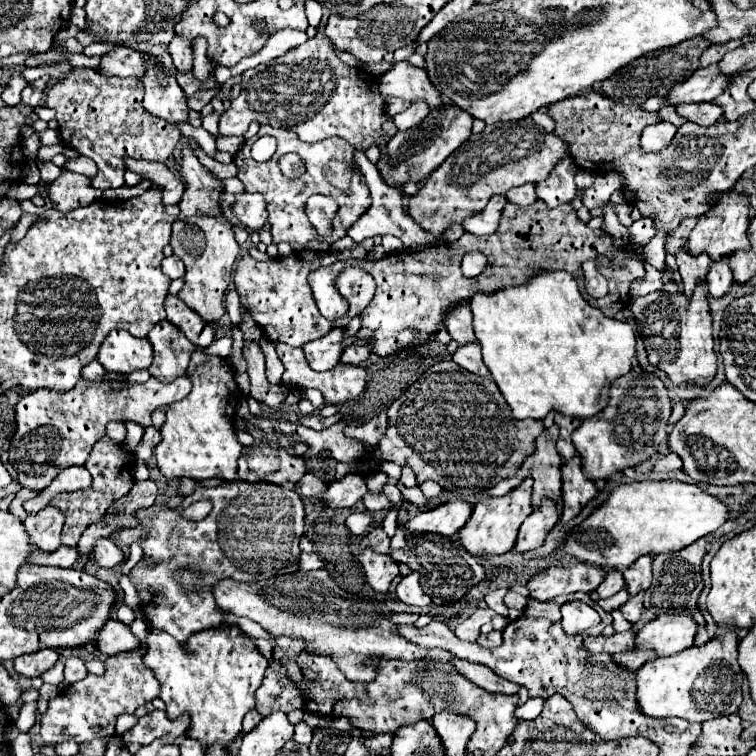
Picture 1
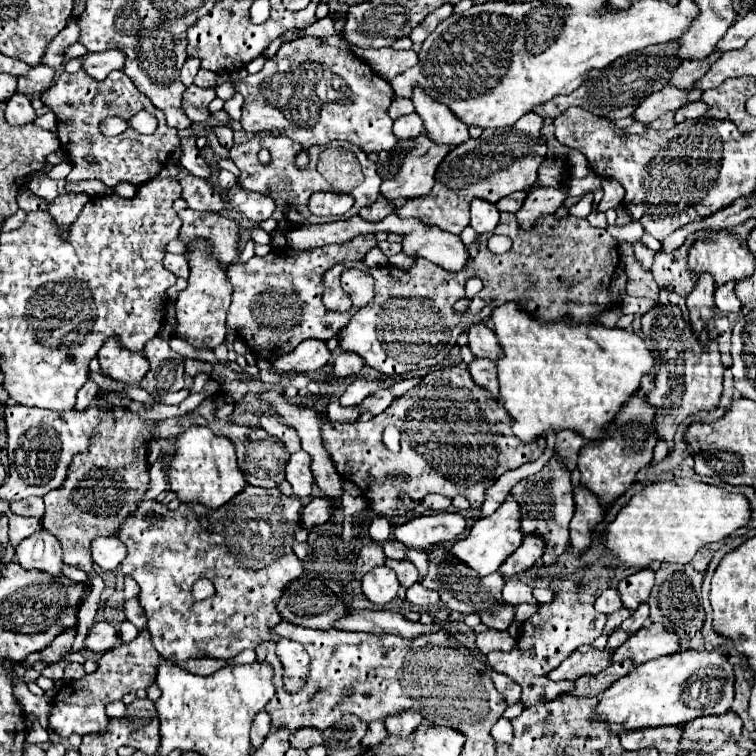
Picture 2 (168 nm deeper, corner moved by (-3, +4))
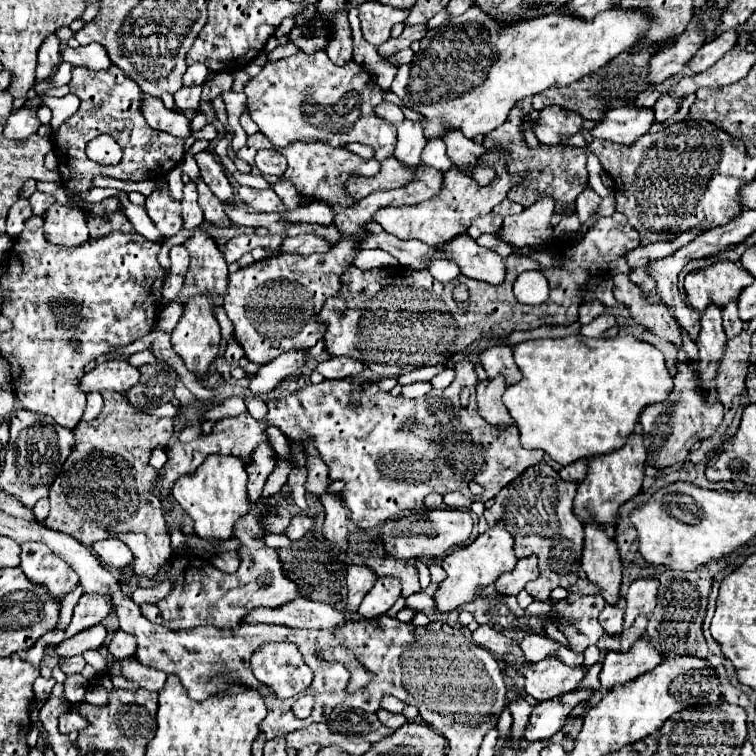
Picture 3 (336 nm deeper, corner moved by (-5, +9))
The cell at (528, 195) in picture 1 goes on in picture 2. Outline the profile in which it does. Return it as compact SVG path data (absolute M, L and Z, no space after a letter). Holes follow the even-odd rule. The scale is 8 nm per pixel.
M520 190L520 192L514 192L514 194L498 200L498 202L496 202L496 208L498 208L500 212L512 212L512 214L516 214L516 212L520 210L520 206L522 206L524 200L526 200L526 192Z

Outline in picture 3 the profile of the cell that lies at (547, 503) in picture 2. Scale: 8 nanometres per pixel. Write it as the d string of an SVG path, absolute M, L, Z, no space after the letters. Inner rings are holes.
M536 465L530 469L532 477L516 477L508 483L496 497L494 505L484 511L488 525L504 519L508 531L514 537L514 549L518 559L526 555L538 555L540 577L530 581L526 589L534 599L548 599L550 591L556 587L568 589L580 575L580 557L584 545L582 523L572 511L572 501L578 489L578 483L564 481L548 465Z

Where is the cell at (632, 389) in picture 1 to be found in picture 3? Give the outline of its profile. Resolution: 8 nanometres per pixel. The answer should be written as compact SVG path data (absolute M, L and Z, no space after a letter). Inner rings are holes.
M632 433L628 441L618 451L606 453L604 457L592 457L588 461L588 473L584 481L578 485L578 493L574 499L574 513L580 521L594 519L596 523L616 523L618 507L632 499L642 489L644 479L644 465L646 463L646 449L642 443L642 435Z

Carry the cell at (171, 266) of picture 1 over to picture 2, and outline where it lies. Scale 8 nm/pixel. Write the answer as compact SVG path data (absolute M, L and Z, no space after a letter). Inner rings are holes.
M166 254L164 256L164 268L170 270L178 278L188 278L188 260L184 254Z

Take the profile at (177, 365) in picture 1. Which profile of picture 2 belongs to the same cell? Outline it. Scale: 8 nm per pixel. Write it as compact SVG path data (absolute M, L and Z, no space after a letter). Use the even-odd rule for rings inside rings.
M152 338L142 356L150 362L148 374L140 380L140 388L152 396L164 396L168 392L178 392L184 388L184 364L182 356L172 352L168 340Z

